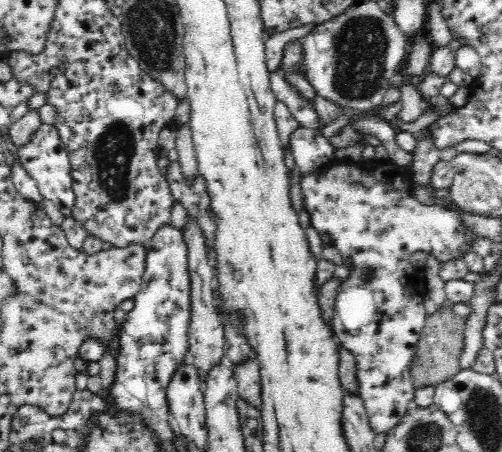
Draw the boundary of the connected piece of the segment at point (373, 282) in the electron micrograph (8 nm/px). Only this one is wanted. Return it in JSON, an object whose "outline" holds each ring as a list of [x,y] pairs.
{"outline":[[[334,159],[330,160],[326,166],[317,172],[305,172],[300,173],[300,189],[301,196],[303,196],[303,203],[307,214],[311,219],[311,226],[317,230],[319,236],[325,243],[325,247],[335,247],[341,254],[342,259],[345,259],[345,263],[349,266],[350,276],[345,280],[341,281],[337,295],[337,303],[335,309],[335,319],[332,331],[335,331],[337,341],[342,342],[342,345],[346,347],[353,355],[356,361],[357,368],[357,394],[361,396],[361,399],[365,402],[365,409],[368,413],[368,420],[370,426],[373,428],[375,434],[377,433],[389,433],[389,430],[400,425],[403,421],[405,414],[408,413],[409,409],[412,408],[410,404],[411,400],[414,399],[415,389],[413,378],[411,377],[410,366],[412,365],[413,359],[416,353],[416,345],[421,335],[421,330],[426,326],[428,313],[426,312],[424,304],[424,298],[426,293],[427,283],[423,269],[413,266],[411,263],[411,253],[415,251],[425,251],[432,253],[440,262],[445,262],[453,259],[464,258],[466,253],[470,251],[467,239],[473,237],[474,233],[468,231],[460,221],[460,215],[456,211],[450,211],[445,207],[427,207],[423,205],[412,196],[412,185],[414,183],[412,179],[411,169],[403,166],[396,166],[391,159],[383,161],[377,161],[375,159],[365,164],[365,170],[363,169],[363,159],[360,169],[355,165],[357,162],[348,161],[346,165],[334,165]]]}

